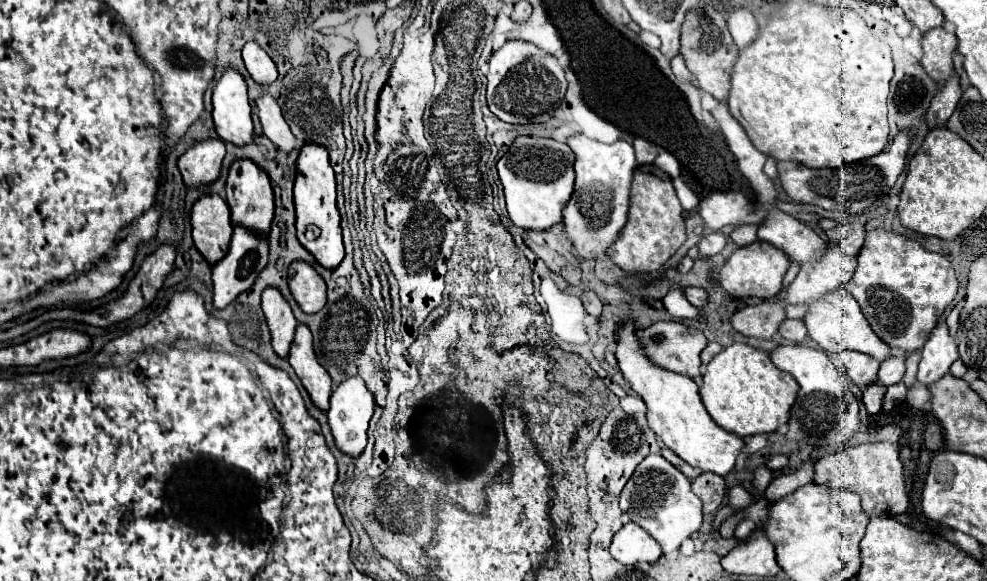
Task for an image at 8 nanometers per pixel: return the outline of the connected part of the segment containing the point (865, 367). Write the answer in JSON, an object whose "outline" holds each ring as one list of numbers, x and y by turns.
{"outline":[[842,350,836,354,836,358,838,358,840,366,844,368,844,372,850,376,850,380,856,382,858,386,864,386,864,384,870,384,876,380,880,362,874,360,872,356,866,356,866,354,854,352,854,350]]}

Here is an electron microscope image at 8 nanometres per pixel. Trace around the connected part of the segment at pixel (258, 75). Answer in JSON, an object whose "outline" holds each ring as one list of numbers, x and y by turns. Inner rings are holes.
{"outline":[[246,42,246,46,242,48,242,58,244,58,246,70,250,72,250,76,258,84,266,86,266,84,270,84,278,78,278,72,276,72,276,66,274,66,272,58,268,56,266,50,260,48,260,44]]}

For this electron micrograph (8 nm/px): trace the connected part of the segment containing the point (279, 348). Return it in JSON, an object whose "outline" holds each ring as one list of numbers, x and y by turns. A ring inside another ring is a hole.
{"outline":[[274,286,266,288,262,292,262,310,268,322,268,328,272,332,272,346,278,352,278,356,288,356,292,338,294,338,294,328,296,328,296,318,282,296,282,292]]}

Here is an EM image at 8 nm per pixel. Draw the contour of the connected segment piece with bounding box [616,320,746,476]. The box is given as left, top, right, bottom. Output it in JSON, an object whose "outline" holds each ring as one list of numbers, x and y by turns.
{"outline":[[632,320,616,334,616,338,618,338,618,346,616,346,618,368,624,380,630,382,632,390,640,394,642,400,646,402,648,426,670,450,674,450,690,466,718,476,726,476,734,468,736,458,742,454,746,446,744,440,732,432,726,432,710,418,708,410,700,400,698,384,694,380,682,374,666,372,654,366,646,356,642,356,642,348,638,348,640,344,634,334]]}

